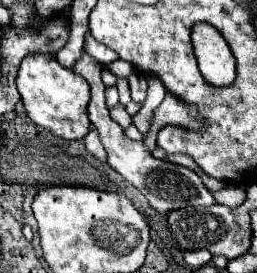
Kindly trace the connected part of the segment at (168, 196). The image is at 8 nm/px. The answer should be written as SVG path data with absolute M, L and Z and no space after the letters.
M83 54L83 60L79 60L79 64L75 64L73 72L81 74L91 86L89 120L101 134L101 142L103 142L107 156L109 156L109 160L107 160L109 166L115 172L119 172L129 184L133 184L149 200L149 204L155 210L171 212L175 208L185 208L185 206L213 206L213 204L217 204L213 192L205 188L205 184L201 182L201 178L193 170L179 166L179 164L173 164L173 162L167 162L167 160L157 160L145 150L143 142L133 142L133 140L125 138L119 124L115 124L109 116L109 110L105 106L105 86L101 82L101 70L99 70L99 64L95 60L91 60L91 56Z

